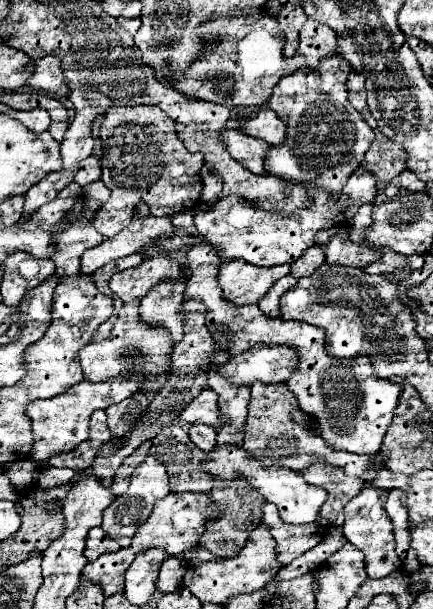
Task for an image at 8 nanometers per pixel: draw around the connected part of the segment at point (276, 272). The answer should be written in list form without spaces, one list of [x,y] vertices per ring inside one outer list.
[[[233,259],[219,267],[219,285],[223,289],[223,299],[231,301],[235,307],[241,305],[257,305],[261,297],[273,287],[275,281],[289,275],[289,265],[279,267],[255,267],[245,261]]]

